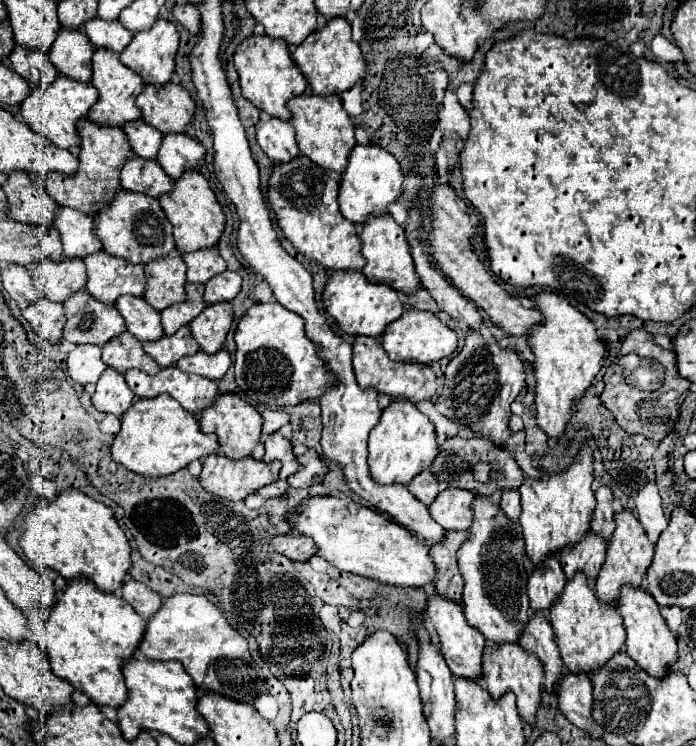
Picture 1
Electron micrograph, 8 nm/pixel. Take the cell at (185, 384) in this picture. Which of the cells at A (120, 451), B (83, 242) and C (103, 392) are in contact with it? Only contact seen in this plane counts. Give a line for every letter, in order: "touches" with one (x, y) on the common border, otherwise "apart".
A: touches (171, 397)
B: apart
C: touches (128, 385)

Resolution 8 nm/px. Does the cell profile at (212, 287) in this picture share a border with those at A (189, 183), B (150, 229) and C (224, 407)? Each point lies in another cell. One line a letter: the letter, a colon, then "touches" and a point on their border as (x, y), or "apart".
A: apart
B: apart
C: apart

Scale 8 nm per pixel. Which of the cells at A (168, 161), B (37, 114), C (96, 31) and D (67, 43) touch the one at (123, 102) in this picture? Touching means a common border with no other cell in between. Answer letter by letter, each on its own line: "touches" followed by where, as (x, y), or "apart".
A: apart
B: touches (96, 99)
C: touches (107, 48)
D: touches (91, 64)

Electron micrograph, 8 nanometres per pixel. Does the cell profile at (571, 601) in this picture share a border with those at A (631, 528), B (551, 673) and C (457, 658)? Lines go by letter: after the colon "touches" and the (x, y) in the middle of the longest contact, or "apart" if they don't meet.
A: touches (600, 599)
B: touches (555, 642)
C: apart

